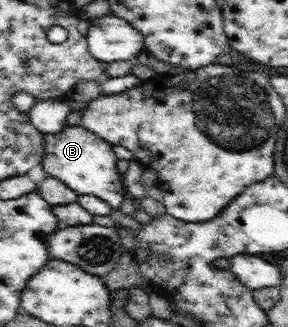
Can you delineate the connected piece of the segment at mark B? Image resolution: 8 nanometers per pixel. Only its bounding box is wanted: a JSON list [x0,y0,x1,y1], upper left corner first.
[42,126,127,210]

